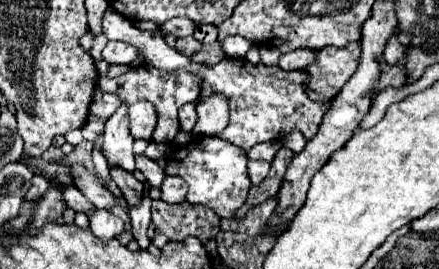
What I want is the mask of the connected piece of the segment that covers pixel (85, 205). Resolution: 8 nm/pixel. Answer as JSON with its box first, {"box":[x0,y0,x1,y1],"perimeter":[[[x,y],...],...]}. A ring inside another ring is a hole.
{"box":[64,185,94,213],"perimeter":[[[68,185],[68,187],[66,187],[66,195],[64,195],[64,199],[68,201],[68,205],[70,205],[76,213],[78,213],[78,211],[88,213],[88,211],[94,209],[94,205],[86,199],[86,195],[78,193],[78,189],[74,189],[74,185]]]}

